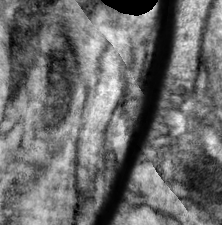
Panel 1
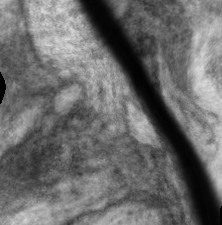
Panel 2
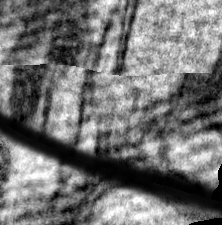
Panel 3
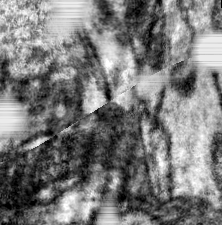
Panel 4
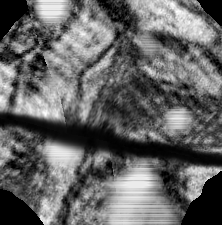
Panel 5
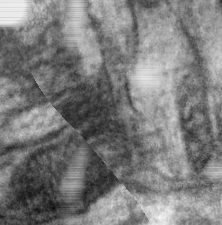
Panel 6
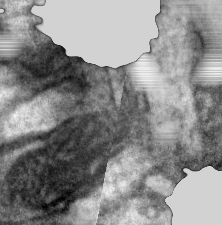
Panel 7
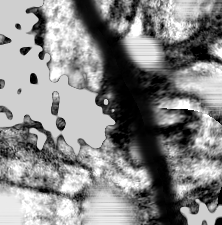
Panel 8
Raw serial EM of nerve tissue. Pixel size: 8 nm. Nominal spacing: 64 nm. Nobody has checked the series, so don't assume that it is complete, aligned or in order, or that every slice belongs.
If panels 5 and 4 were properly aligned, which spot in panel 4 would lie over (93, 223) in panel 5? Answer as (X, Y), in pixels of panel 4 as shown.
(44, 14)

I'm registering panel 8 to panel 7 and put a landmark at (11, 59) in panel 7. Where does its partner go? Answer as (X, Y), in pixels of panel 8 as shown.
(198, 58)

